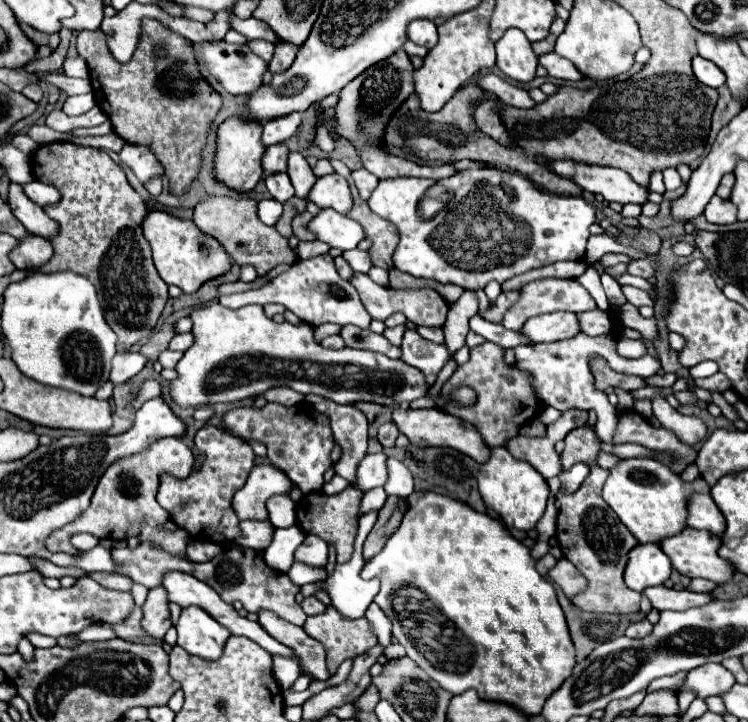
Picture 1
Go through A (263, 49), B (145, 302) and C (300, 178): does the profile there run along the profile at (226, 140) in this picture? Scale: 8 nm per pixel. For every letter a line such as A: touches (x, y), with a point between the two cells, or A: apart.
A: apart
B: apart
C: apart

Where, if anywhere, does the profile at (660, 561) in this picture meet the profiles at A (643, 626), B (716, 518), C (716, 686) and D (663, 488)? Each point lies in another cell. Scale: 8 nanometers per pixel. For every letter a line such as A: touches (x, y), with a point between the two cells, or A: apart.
A: apart
B: apart
C: apart
D: touches (648, 542)

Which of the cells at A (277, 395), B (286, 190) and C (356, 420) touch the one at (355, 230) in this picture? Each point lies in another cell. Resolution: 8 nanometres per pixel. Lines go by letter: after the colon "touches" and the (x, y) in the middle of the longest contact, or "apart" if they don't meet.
A: apart
B: apart
C: apart

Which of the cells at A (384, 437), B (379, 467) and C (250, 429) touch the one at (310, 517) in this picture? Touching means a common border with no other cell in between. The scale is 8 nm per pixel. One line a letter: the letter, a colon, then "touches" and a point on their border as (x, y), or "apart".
A: apart
B: touches (357, 488)
C: touches (312, 491)

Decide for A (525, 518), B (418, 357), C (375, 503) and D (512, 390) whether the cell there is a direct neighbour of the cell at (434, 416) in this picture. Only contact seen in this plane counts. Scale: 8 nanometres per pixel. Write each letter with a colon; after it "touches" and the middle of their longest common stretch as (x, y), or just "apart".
A: touches (488, 457)
B: apart
C: apart
D: touches (469, 423)

